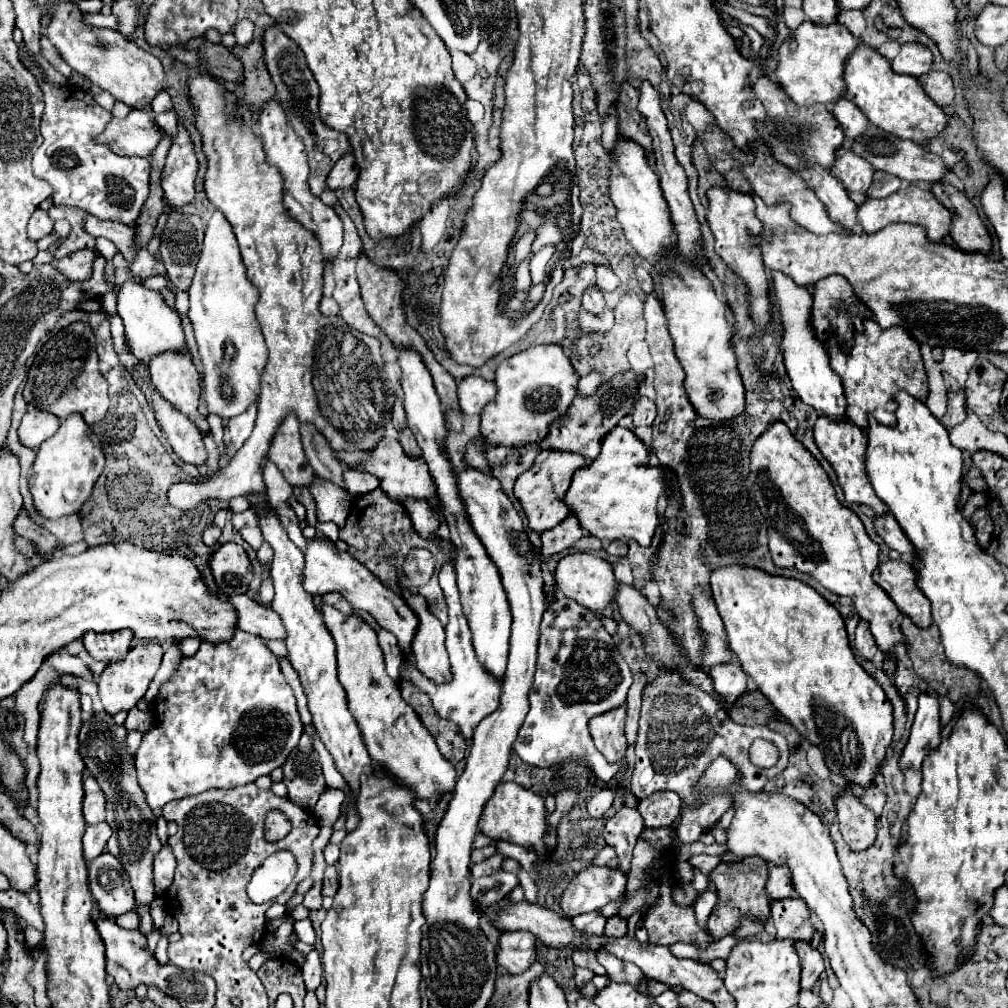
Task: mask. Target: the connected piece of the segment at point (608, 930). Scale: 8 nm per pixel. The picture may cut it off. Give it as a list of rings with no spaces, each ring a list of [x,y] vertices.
[[[613,916],[607,920],[604,933],[609,937],[620,938],[626,935],[627,920]]]

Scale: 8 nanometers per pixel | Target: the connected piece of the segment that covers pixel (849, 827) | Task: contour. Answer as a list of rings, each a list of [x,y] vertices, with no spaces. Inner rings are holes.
[[[851,792],[837,798],[837,818],[845,842],[855,850],[867,850],[877,838],[877,820],[871,810],[867,810]]]

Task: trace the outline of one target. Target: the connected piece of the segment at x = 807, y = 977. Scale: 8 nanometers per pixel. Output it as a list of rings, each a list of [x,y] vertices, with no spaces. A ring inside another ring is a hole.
[[[795,942],[795,950],[801,960],[801,990],[811,990],[825,970],[823,956],[811,946],[811,942]]]

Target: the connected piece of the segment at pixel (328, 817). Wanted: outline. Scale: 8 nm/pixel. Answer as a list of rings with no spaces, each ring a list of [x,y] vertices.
[[[327,788],[319,796],[317,806],[313,810],[315,818],[319,820],[319,826],[333,826],[335,824],[343,800],[345,800],[345,792],[343,790],[337,790],[337,788]]]

